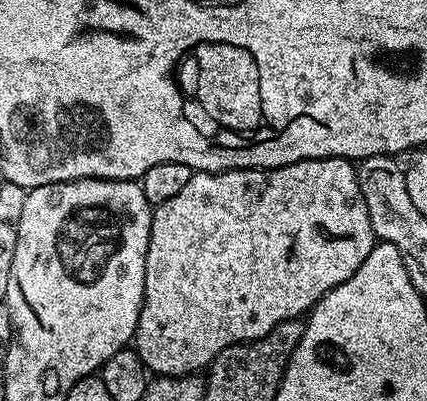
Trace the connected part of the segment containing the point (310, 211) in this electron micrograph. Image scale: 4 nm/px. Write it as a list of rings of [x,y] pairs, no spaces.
[[[306,158],[288,166],[272,170],[221,170],[218,174],[192,173],[189,184],[151,211],[149,252],[145,252],[145,296],[141,316],[133,339],[133,348],[141,356],[152,375],[161,378],[186,378],[206,371],[216,356],[237,342],[252,342],[265,336],[277,324],[299,320],[316,306],[337,284],[349,280],[365,256],[375,246],[377,239],[373,224],[369,224],[369,208],[365,208],[365,196],[361,196],[356,167],[345,158]]]

